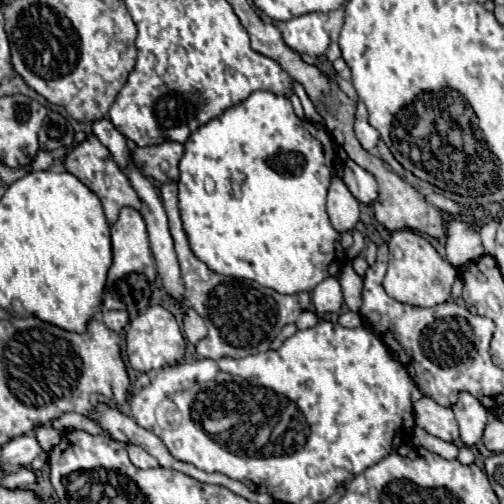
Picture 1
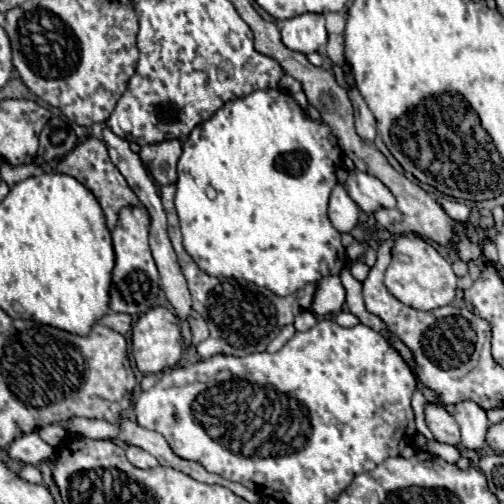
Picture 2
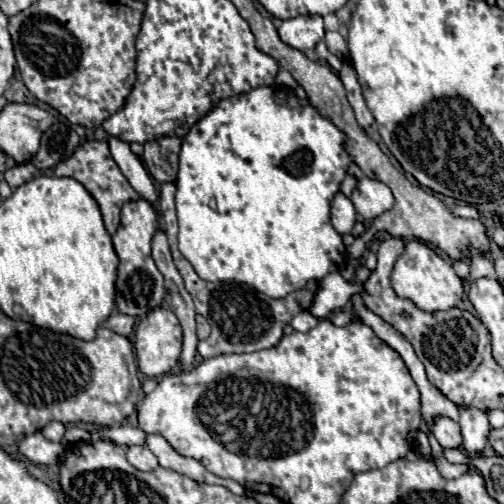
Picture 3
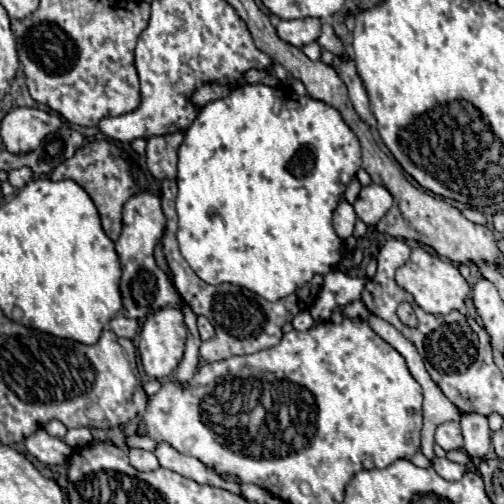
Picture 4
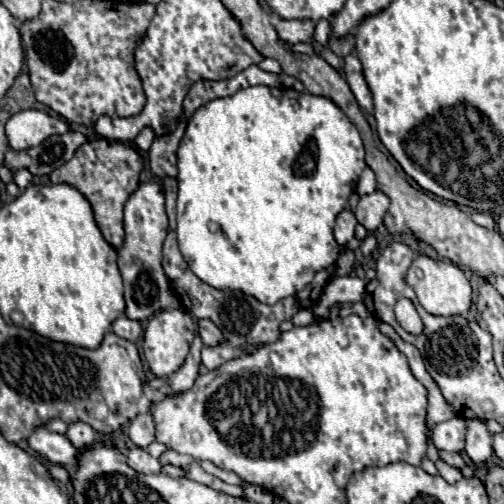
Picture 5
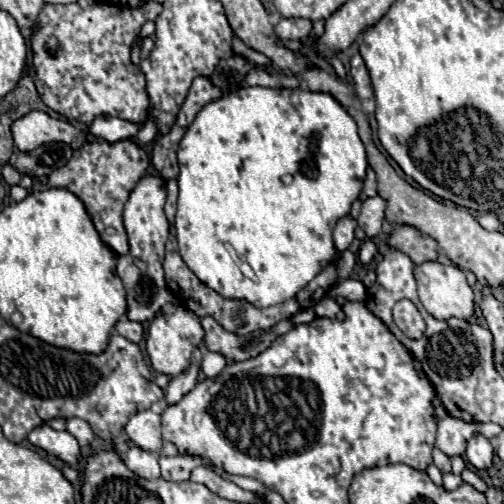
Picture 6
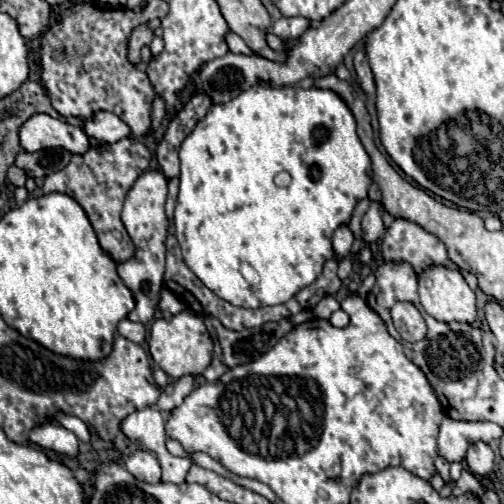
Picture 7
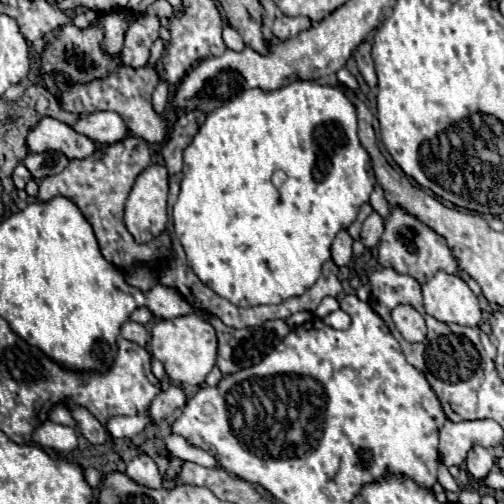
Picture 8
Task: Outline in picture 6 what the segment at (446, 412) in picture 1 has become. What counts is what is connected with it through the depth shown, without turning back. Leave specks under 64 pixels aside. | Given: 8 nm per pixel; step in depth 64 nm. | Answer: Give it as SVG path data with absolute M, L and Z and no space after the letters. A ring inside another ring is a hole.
M446 416L438 422L438 434L436 434L436 448L440 448L446 456L464 456L466 442L474 434L482 434L484 438L492 440L502 432L498 424L492 422L464 422L456 420L452 416Z

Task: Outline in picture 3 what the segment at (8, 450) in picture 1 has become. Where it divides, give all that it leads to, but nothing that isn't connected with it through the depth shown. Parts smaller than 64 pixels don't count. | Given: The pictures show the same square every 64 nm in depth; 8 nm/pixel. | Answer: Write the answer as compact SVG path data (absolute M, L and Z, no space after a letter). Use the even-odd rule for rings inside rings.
M34 432L32 436L26 436L20 442L20 452L34 464L54 466L54 464L60 464L66 450L60 442L52 442L44 438L42 432Z

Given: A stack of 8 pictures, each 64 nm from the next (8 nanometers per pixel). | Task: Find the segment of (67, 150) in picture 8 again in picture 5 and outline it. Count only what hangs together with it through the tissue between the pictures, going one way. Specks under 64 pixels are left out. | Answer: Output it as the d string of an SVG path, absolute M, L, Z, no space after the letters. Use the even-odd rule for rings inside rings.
M40 110L18 112L6 124L8 144L14 150L26 150L26 148L40 146L40 142L44 142L46 138L54 134L66 134L66 132L70 132L70 126L66 124L66 120L54 118Z

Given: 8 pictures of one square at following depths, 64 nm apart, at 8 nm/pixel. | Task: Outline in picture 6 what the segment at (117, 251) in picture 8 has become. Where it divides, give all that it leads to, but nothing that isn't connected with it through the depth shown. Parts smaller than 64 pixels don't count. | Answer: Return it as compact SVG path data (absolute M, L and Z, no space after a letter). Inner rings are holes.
M96 140L86 142L82 148L74 152L72 160L64 168L48 176L48 188L66 188L84 202L90 218L94 216L94 226L102 242L108 248L112 248L116 256L124 256L130 252L130 246L126 242L126 230L122 224L122 208L124 202L128 200L130 190L138 182L136 162L138 162L138 144L134 140L120 140L114 144Z

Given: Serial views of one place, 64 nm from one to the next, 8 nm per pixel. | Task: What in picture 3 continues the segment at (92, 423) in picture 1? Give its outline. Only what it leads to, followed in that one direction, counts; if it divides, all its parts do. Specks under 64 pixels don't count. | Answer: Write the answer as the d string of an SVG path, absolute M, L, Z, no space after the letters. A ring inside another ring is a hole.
M116 426L116 428L104 428L104 432L92 432L92 440L100 440L100 438L108 438L116 444L122 446L144 446L146 444L146 432L140 428L132 428L132 426Z

